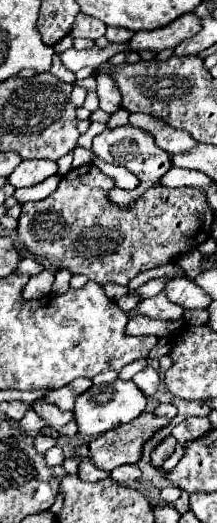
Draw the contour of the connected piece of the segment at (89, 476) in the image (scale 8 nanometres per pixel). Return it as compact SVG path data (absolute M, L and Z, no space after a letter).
M81 463L81 465L79 465L79 477L81 477L85 483L93 483L93 481L99 481L99 479L109 477L109 473L97 471L91 463Z

